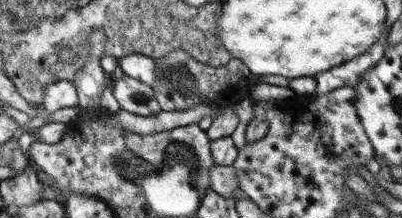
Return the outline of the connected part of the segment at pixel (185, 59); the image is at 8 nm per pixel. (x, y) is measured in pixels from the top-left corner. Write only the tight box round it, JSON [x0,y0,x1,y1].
[152,47,251,110]

